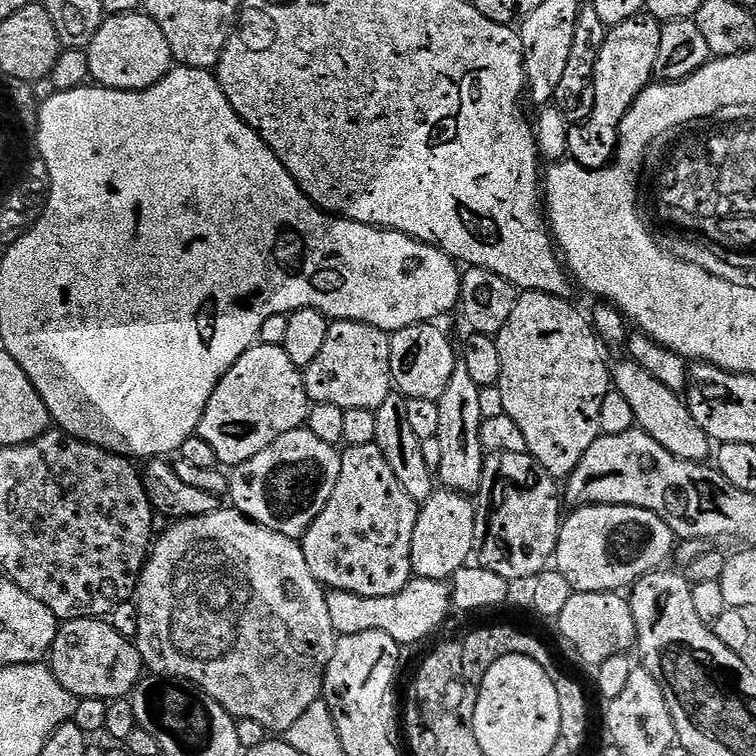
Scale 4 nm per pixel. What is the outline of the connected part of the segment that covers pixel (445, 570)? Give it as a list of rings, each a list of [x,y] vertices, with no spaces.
[[[433,491],[429,500],[419,505],[418,522],[414,526],[412,571],[421,580],[447,581],[456,571],[469,563],[468,555],[476,548],[476,504],[463,492]]]

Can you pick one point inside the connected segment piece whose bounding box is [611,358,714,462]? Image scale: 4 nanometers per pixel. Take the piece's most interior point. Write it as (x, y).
(663, 413)

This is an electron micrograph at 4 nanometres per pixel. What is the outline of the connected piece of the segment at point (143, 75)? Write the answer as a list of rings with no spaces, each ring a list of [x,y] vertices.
[[[131,12],[128,16],[110,16],[103,26],[94,34],[87,46],[90,58],[90,77],[97,85],[105,88],[121,88],[123,92],[141,92],[143,88],[154,86],[163,76],[167,76],[174,67],[170,42],[166,42],[166,34],[151,18],[140,12]]]

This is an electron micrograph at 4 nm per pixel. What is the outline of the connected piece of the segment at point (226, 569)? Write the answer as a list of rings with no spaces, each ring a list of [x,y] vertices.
[[[222,506],[217,512],[202,514],[198,518],[178,520],[168,527],[172,528],[166,529],[161,536],[159,533],[158,539],[151,545],[144,567],[140,570],[140,578],[134,593],[134,605],[136,604],[134,643],[140,649],[145,669],[152,674],[195,684],[210,698],[214,698],[214,702],[223,706],[233,718],[253,719],[269,733],[286,734],[290,726],[294,726],[294,722],[298,722],[298,718],[316,700],[321,699],[324,675],[338,639],[338,634],[330,622],[325,589],[316,581],[314,574],[310,574],[310,566],[306,566],[306,554],[301,541],[291,540],[286,538],[286,534],[278,534],[274,530],[263,528],[231,506]]]

